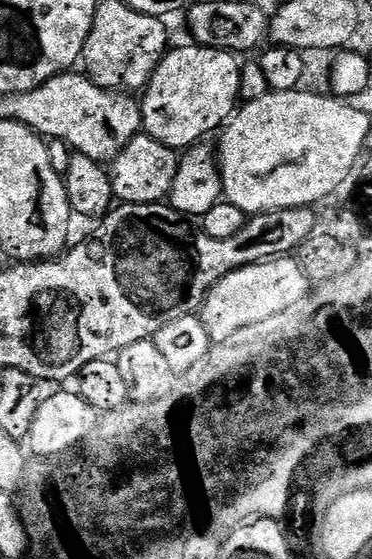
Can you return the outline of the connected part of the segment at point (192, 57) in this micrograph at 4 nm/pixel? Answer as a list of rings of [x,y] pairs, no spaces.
[[[187,45],[169,49],[144,87],[140,102],[143,133],[177,152],[203,143],[207,134],[215,135],[235,115],[241,101],[241,59],[231,50]]]

